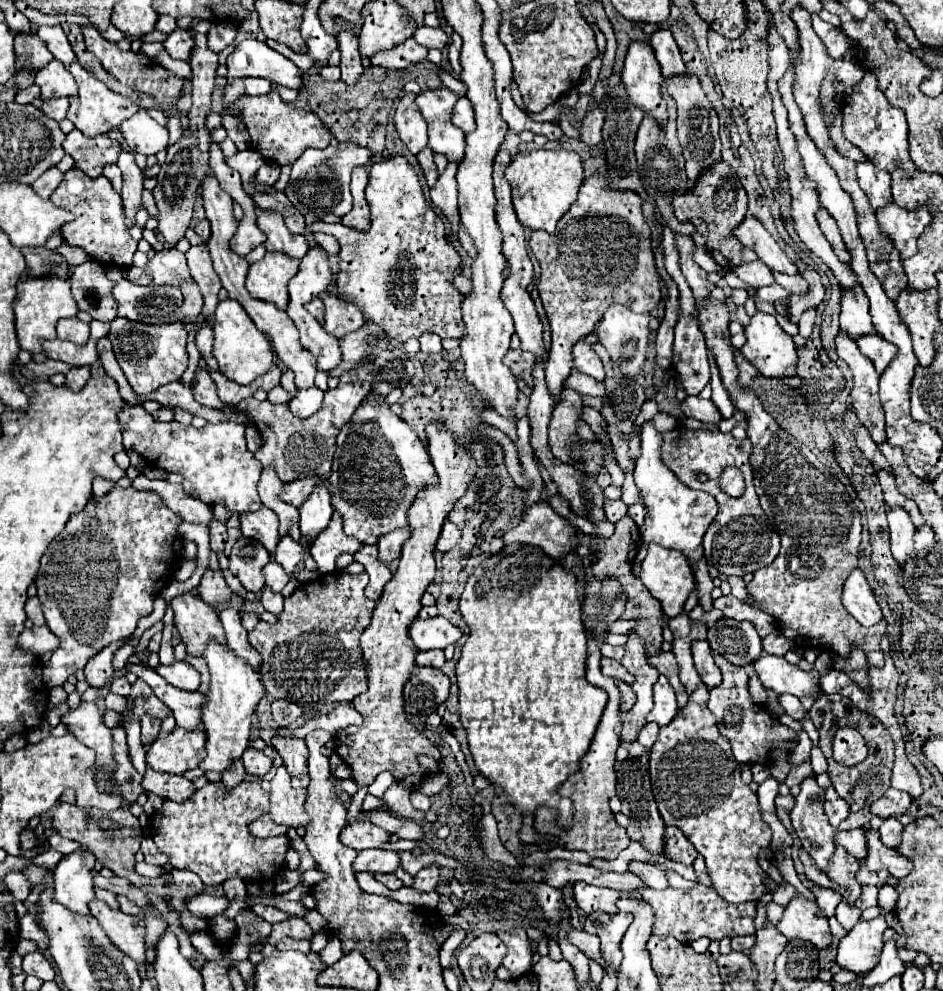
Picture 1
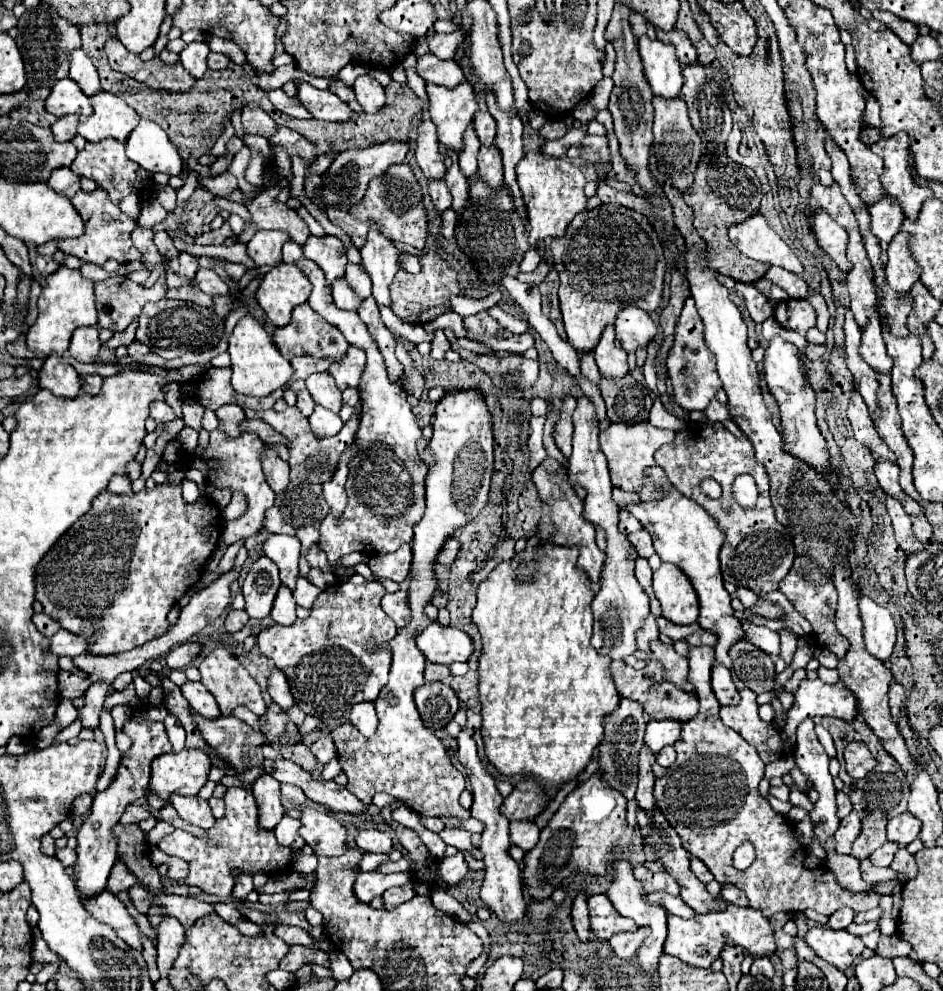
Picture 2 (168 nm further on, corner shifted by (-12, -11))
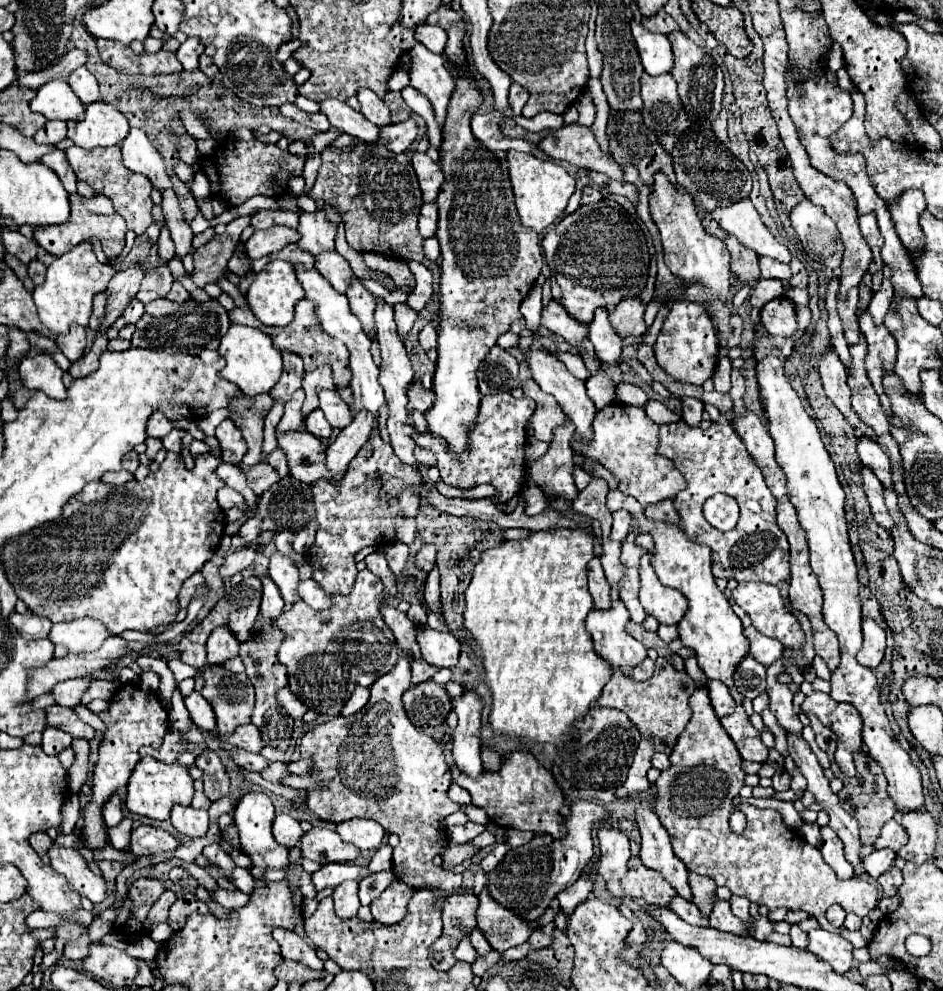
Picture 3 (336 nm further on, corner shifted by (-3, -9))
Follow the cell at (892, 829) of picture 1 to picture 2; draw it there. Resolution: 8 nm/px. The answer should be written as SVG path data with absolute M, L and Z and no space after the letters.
M900 846L900 848L898 848L898 852L896 852L894 862L890 864L890 868L892 868L892 870L896 870L896 872L906 874L906 878L908 878L908 880L910 880L910 878L914 878L914 876L916 876L916 872L918 872L914 856L912 856L904 846Z

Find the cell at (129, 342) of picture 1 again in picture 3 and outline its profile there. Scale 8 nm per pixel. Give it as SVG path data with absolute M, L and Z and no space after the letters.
M155 412L155 414L149 418L149 424L147 424L147 436L149 436L149 438L163 438L163 436L167 436L171 430L173 430L173 424L163 416L163 412Z

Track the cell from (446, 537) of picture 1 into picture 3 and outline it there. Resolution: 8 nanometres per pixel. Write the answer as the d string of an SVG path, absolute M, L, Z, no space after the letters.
M423 544L421 550L415 554L415 566L419 570L431 572L431 568L435 566L435 556L437 556L437 548L433 544Z

